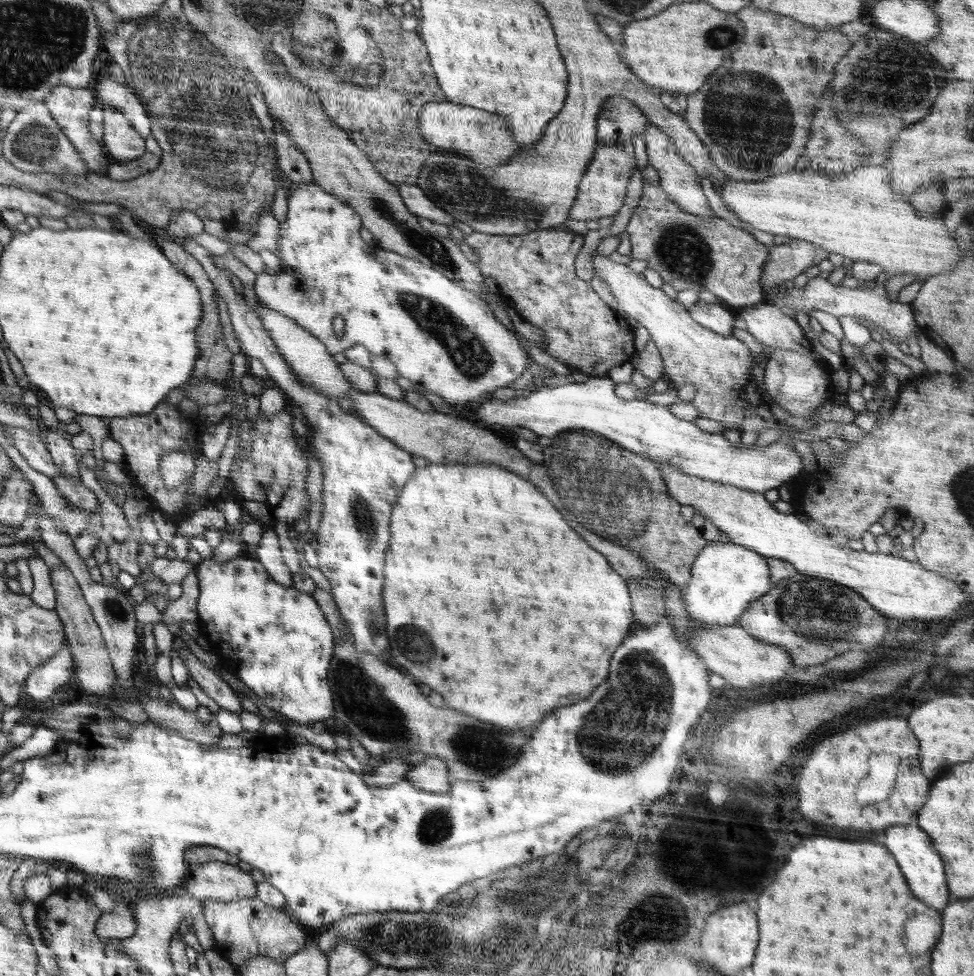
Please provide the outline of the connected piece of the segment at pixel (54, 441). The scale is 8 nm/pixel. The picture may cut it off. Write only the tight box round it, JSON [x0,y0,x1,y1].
[45,429,80,484]

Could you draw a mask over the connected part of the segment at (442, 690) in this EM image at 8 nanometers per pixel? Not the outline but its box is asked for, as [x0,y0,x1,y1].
[384,463,635,730]

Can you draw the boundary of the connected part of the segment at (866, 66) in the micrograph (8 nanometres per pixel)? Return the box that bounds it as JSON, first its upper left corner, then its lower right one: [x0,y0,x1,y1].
[829,27,941,154]

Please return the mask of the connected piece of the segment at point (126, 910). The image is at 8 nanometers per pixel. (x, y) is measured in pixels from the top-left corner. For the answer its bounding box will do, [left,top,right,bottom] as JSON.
[96,900,140,940]

